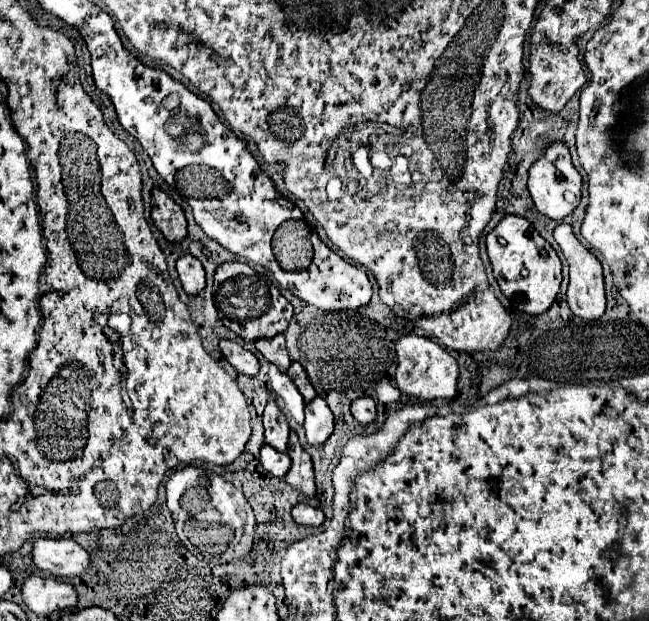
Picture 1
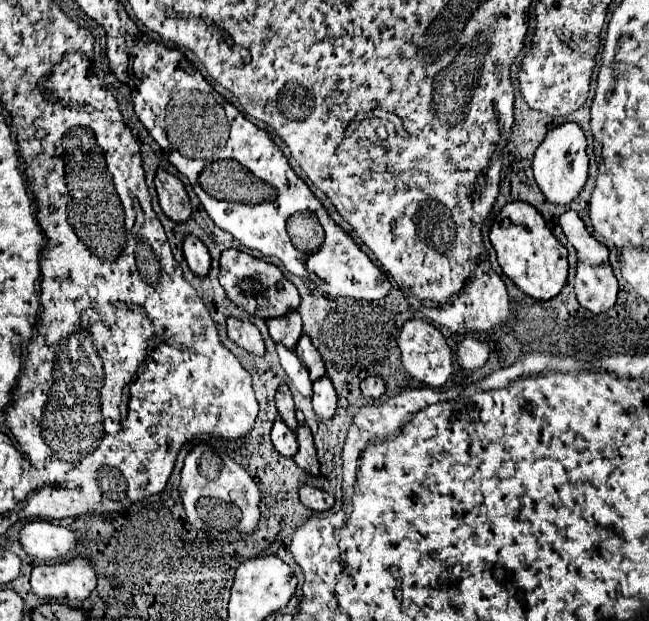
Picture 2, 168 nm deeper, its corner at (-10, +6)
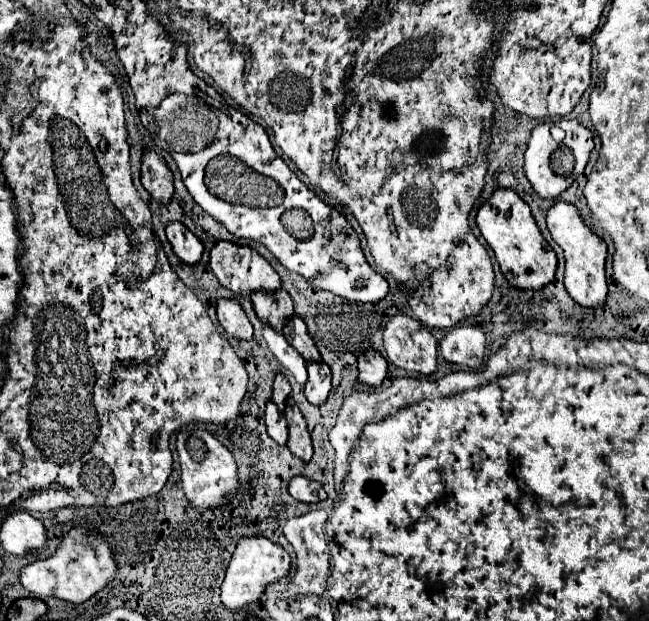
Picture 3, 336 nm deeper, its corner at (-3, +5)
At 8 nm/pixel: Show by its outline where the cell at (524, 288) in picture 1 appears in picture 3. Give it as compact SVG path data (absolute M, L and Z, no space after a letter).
M496 189L478 209L476 223L492 247L496 261L500 263L500 269L510 285L520 289L542 289L554 279L556 253L542 237L528 203L514 189Z

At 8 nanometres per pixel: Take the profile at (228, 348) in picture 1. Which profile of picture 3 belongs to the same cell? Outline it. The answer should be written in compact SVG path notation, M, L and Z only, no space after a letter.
M216 299L216 313L220 325L226 329L226 333L238 337L238 339L252 339L252 323L242 309L242 305L234 299Z

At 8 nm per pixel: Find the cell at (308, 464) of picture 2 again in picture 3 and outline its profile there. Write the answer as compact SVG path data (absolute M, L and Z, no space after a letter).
M288 405L284 409L284 415L288 419L288 443L286 447L300 459L310 461L312 459L312 439L304 421L304 415L296 405Z

